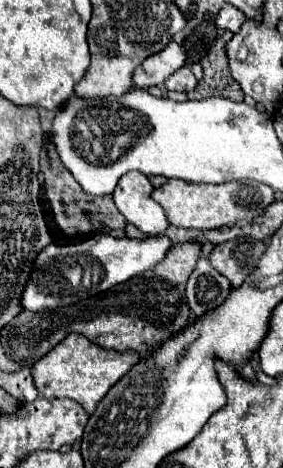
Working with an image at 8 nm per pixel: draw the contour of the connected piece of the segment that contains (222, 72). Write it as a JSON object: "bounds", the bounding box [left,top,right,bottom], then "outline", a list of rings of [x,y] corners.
{"bounds":[189,33,245,101],"outline":[[[225,33],[221,39],[213,43],[209,53],[201,59],[203,67],[203,81],[195,87],[195,91],[189,91],[189,99],[207,99],[207,97],[227,97],[231,101],[243,101],[245,93],[241,91],[239,83],[231,77],[225,45],[233,37],[233,33]]]}

